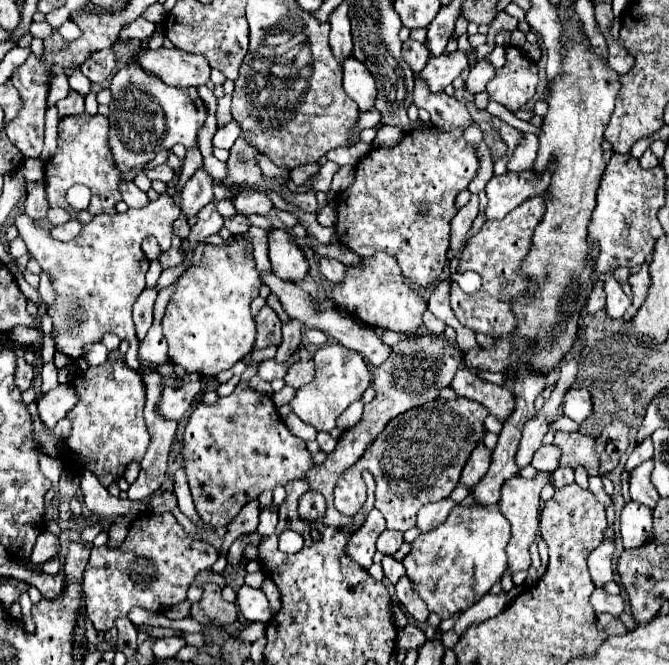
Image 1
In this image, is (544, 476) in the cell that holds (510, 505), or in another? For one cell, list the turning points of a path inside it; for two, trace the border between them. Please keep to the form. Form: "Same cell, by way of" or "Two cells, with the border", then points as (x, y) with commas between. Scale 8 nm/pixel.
Same cell, by way of (525, 491)

